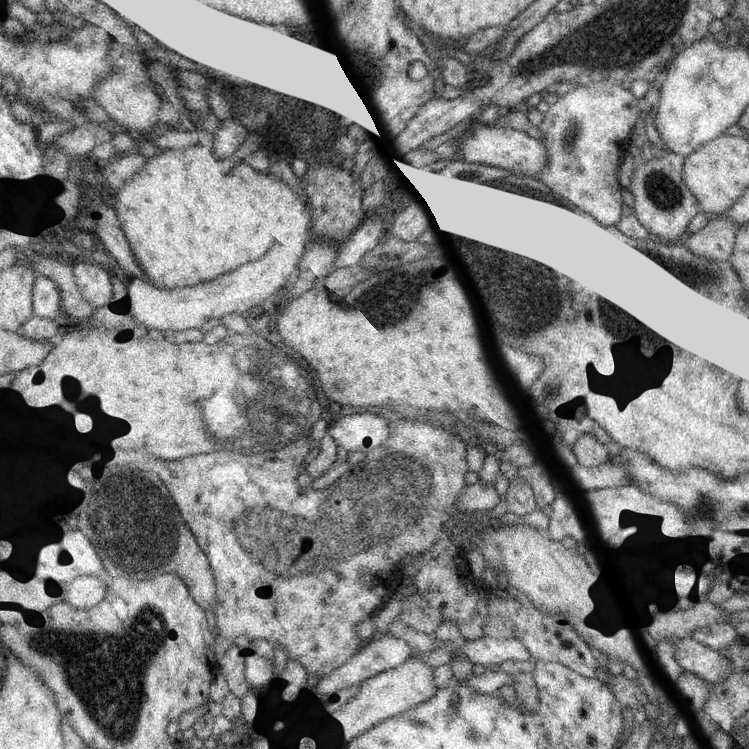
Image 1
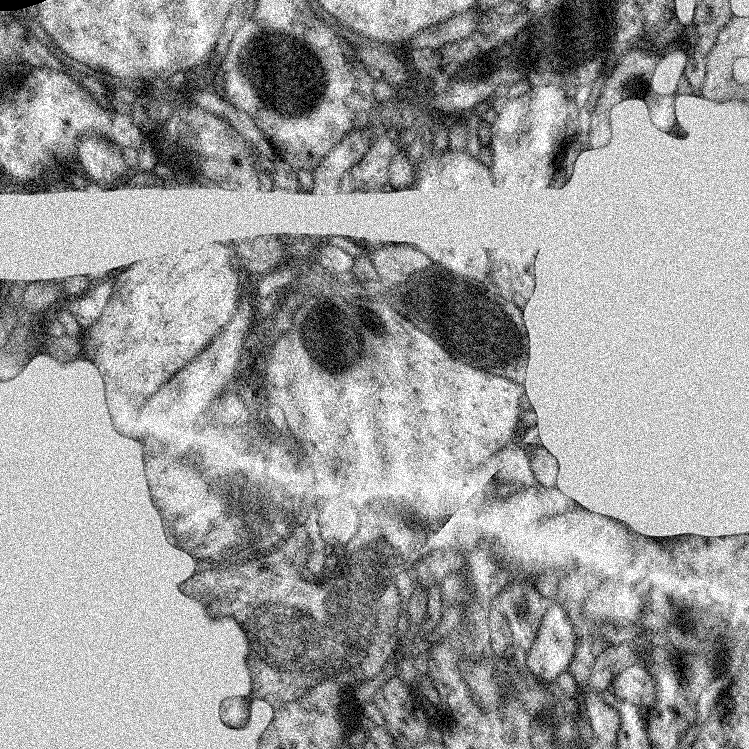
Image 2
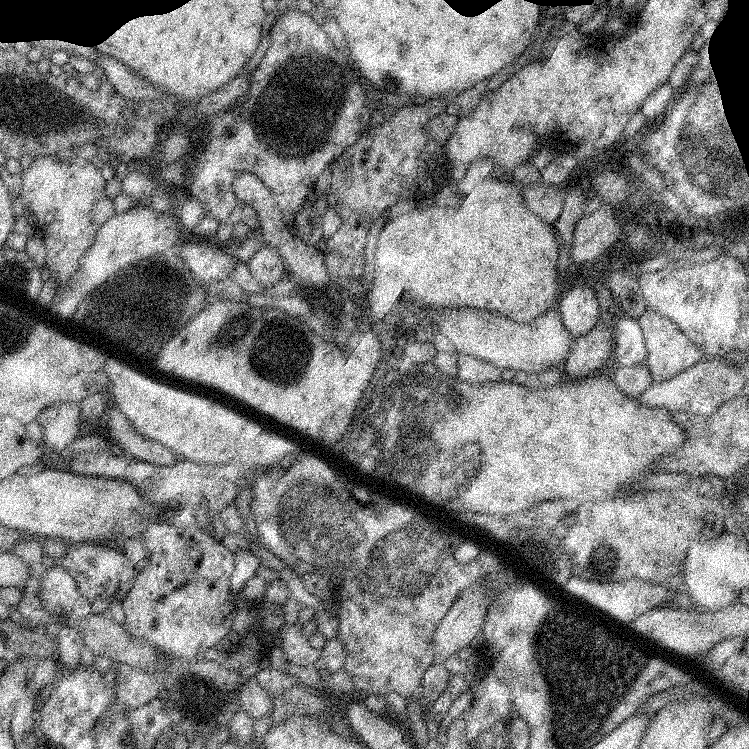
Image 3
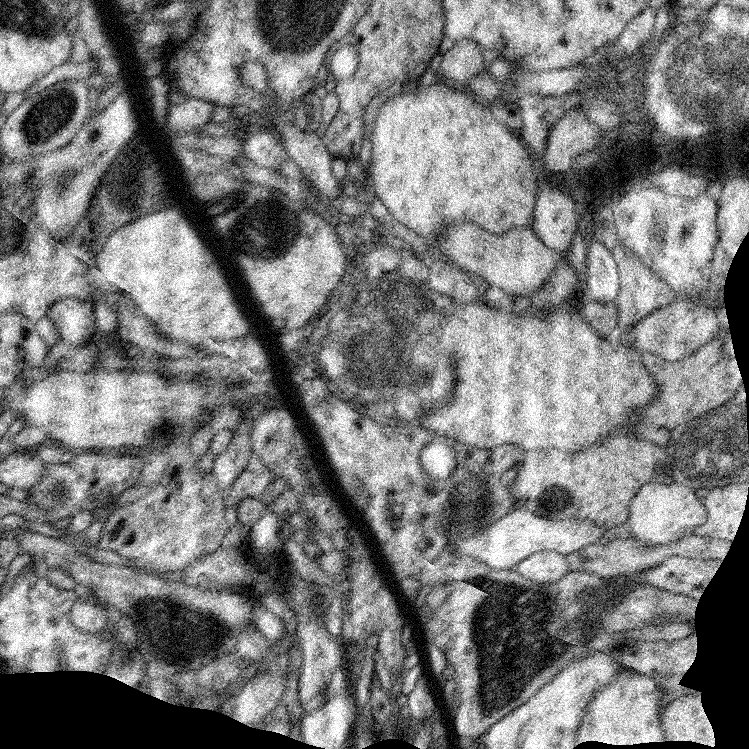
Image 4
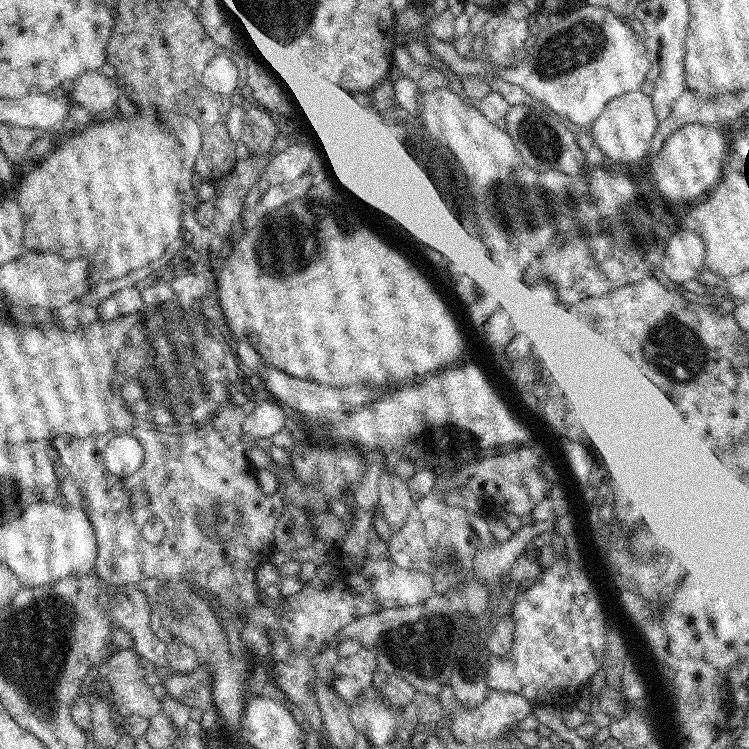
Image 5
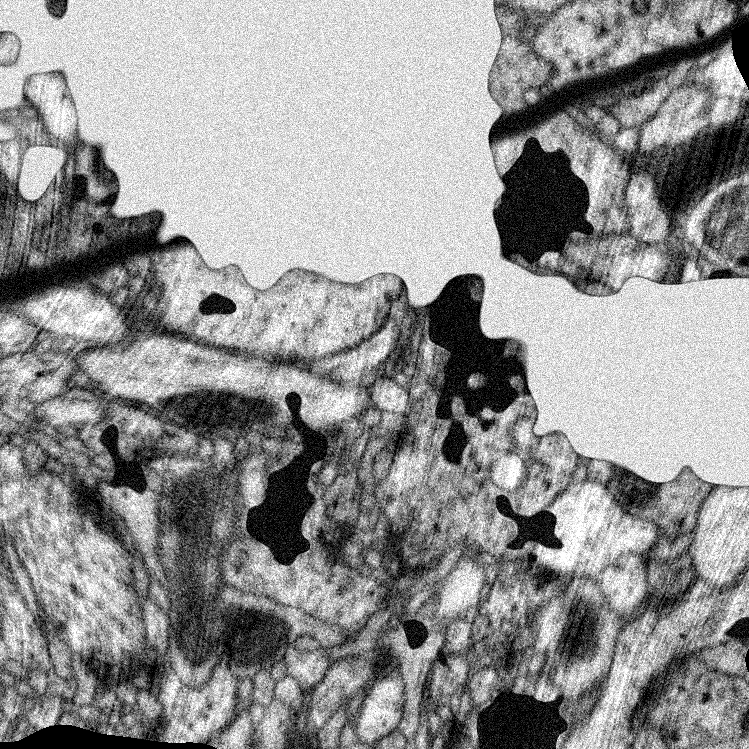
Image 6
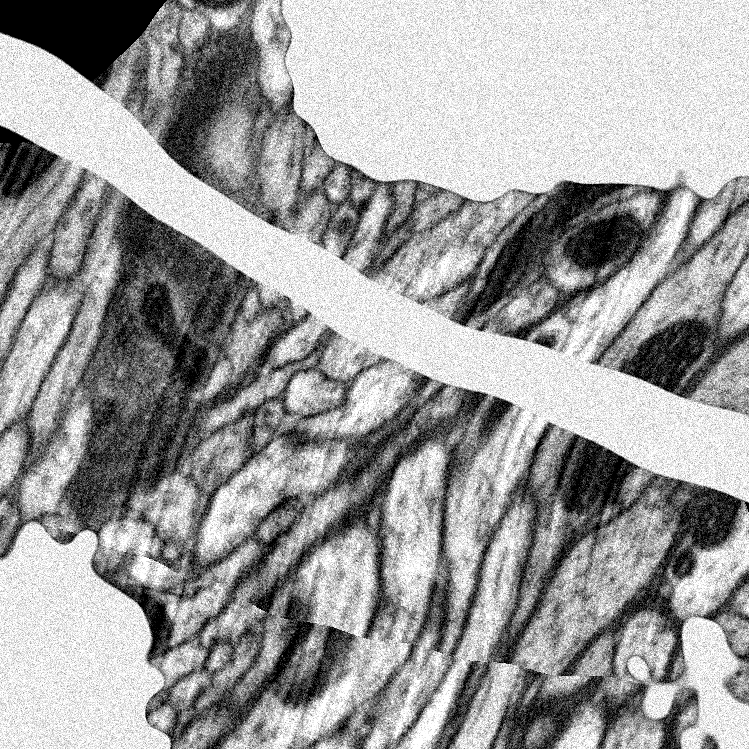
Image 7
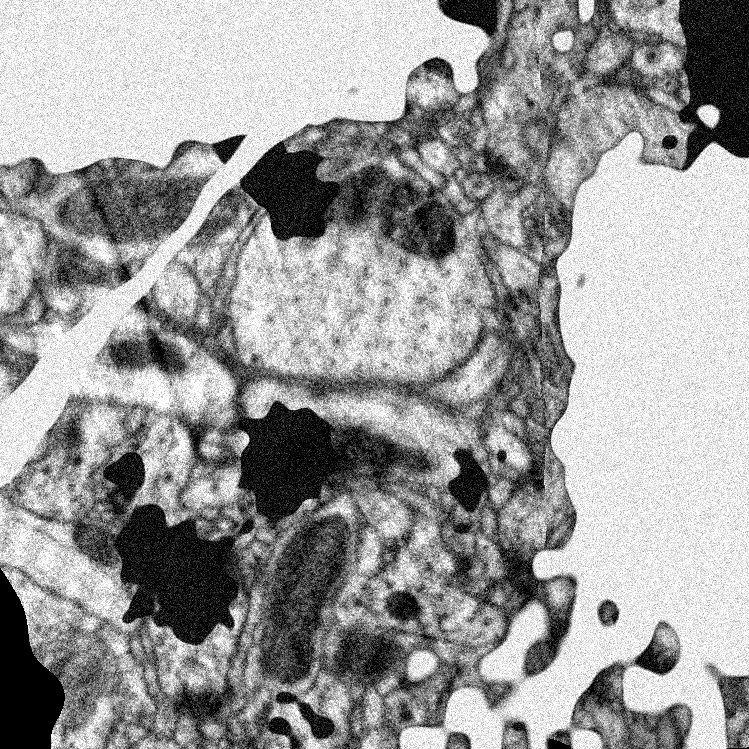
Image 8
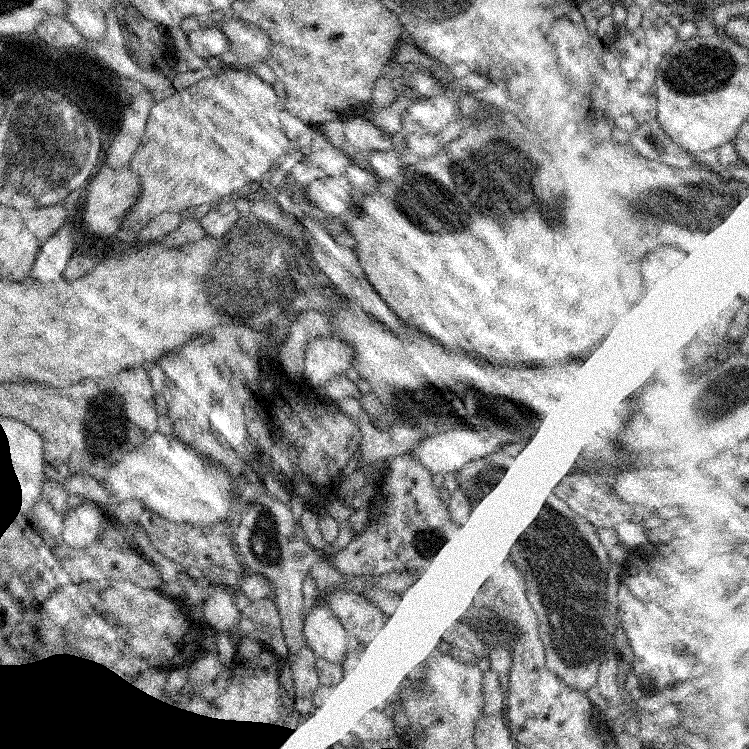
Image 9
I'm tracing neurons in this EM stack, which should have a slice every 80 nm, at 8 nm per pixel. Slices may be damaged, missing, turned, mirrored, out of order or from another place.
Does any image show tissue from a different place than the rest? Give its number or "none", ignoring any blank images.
7

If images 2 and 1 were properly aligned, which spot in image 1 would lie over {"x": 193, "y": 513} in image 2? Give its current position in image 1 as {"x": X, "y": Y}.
{"x": 206, "y": 400}

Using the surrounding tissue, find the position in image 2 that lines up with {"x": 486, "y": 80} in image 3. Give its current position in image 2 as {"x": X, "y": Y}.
{"x": 92, "y": 74}

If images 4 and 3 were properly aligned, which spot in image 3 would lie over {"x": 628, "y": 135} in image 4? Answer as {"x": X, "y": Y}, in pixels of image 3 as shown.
{"x": 654, "y": 211}

